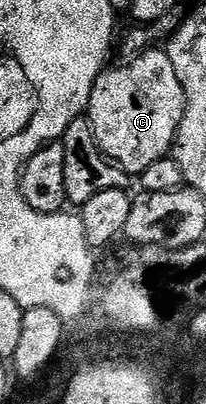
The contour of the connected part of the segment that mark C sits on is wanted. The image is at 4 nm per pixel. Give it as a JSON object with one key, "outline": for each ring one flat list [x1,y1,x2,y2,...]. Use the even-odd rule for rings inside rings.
{"outline":[[147,49,123,67,112,67,103,70,92,89,88,108,90,128,107,159,127,175,137,177,152,161,171,154,184,117,186,94,165,50]]}

